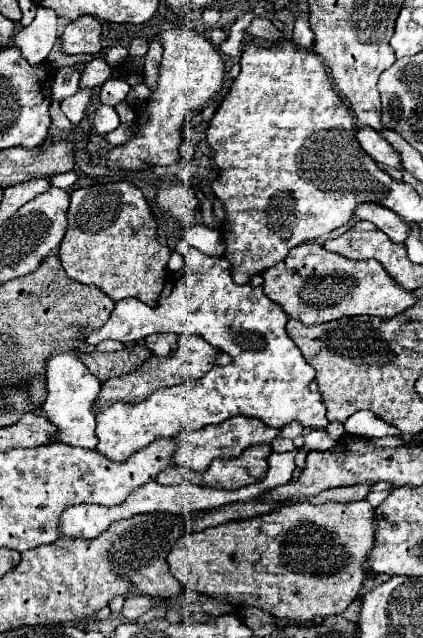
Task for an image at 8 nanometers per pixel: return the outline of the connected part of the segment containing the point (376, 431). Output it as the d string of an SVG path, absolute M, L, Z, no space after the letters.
M360 410L352 414L346 424L346 432L352 436L364 436L364 438L382 438L382 436L400 436L402 432L390 424L386 424L382 418L374 416L370 410Z

